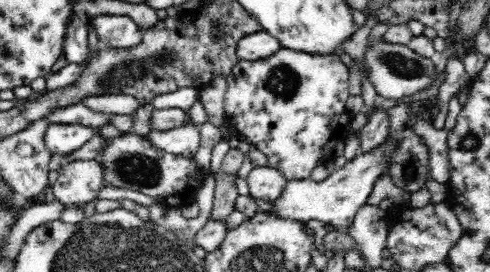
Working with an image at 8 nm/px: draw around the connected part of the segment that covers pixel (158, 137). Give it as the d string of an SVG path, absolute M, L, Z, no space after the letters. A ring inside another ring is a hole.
M185 112L185 117L184 122L173 129L163 131L152 129L147 138L151 139L151 142L159 149L193 161L201 139L200 125L193 122L189 112Z

